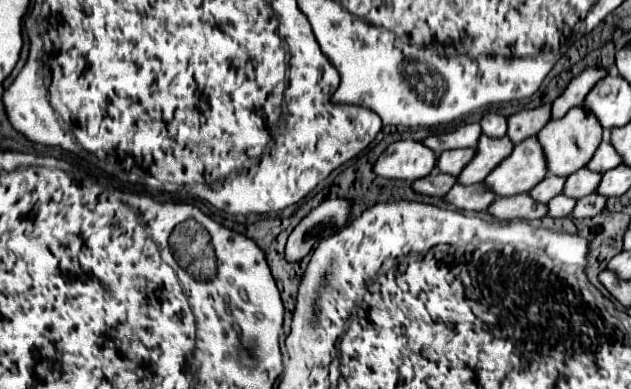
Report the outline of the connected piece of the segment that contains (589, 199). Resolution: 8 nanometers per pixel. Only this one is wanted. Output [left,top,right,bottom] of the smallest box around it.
[569,195,605,219]

